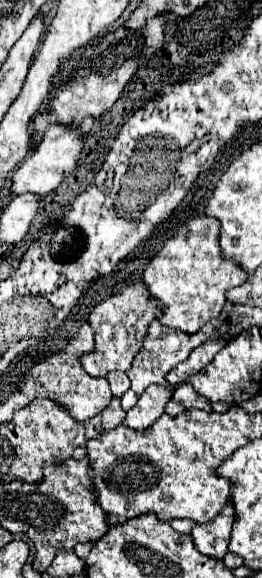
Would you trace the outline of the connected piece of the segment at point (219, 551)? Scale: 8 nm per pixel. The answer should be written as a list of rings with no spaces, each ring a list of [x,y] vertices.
[[[228,504],[226,508],[222,508],[222,514],[218,514],[218,518],[214,518],[214,522],[196,524],[192,528],[194,546],[206,556],[224,558],[228,554],[232,522],[234,522],[234,506]]]

